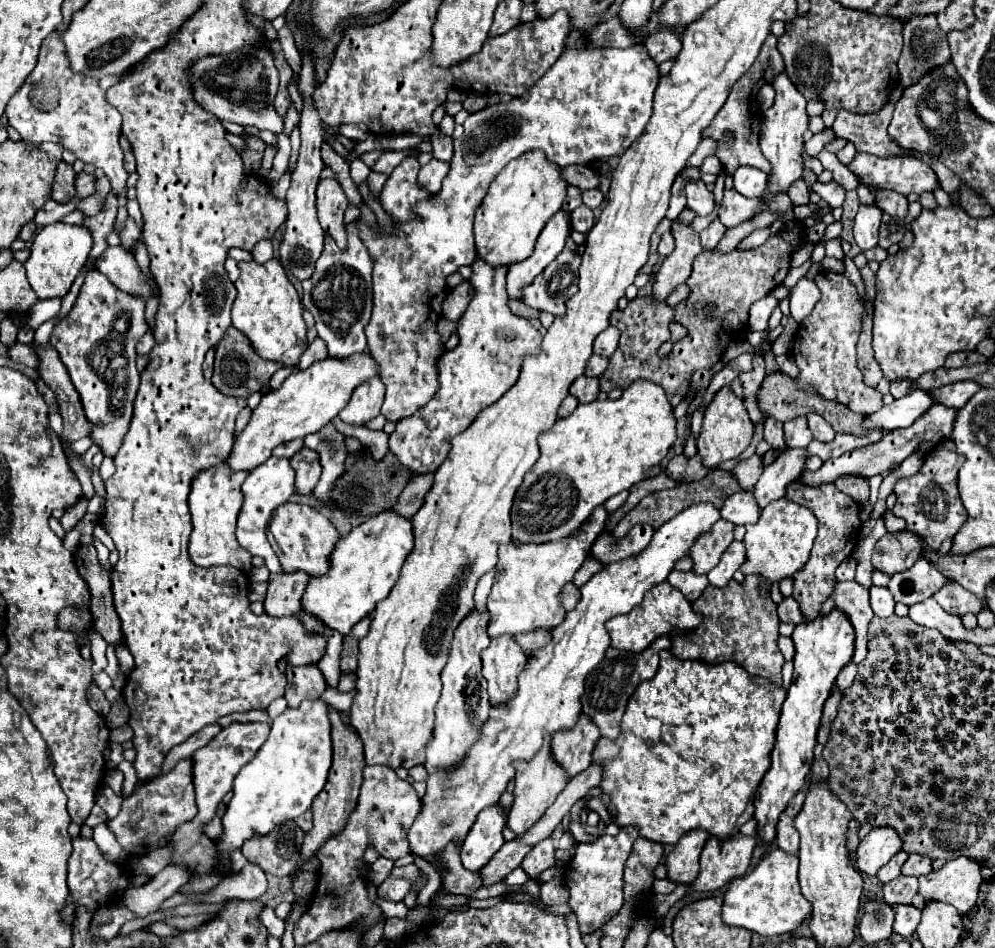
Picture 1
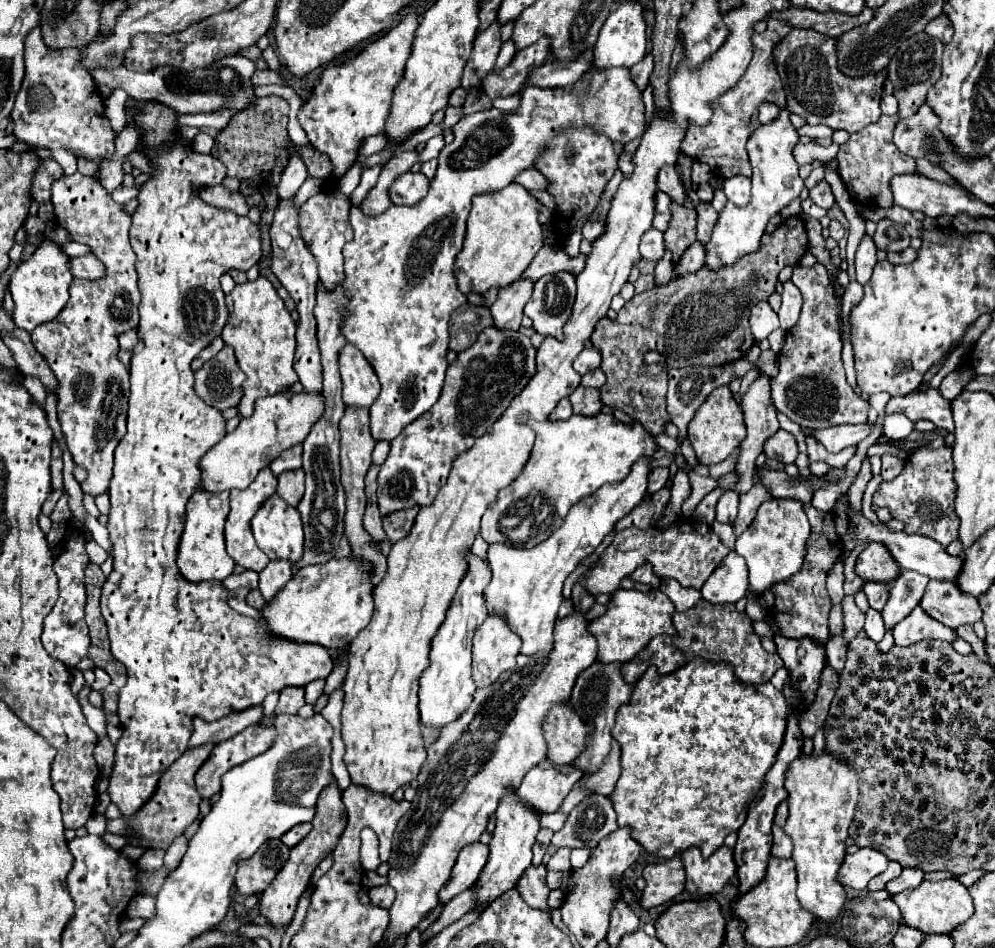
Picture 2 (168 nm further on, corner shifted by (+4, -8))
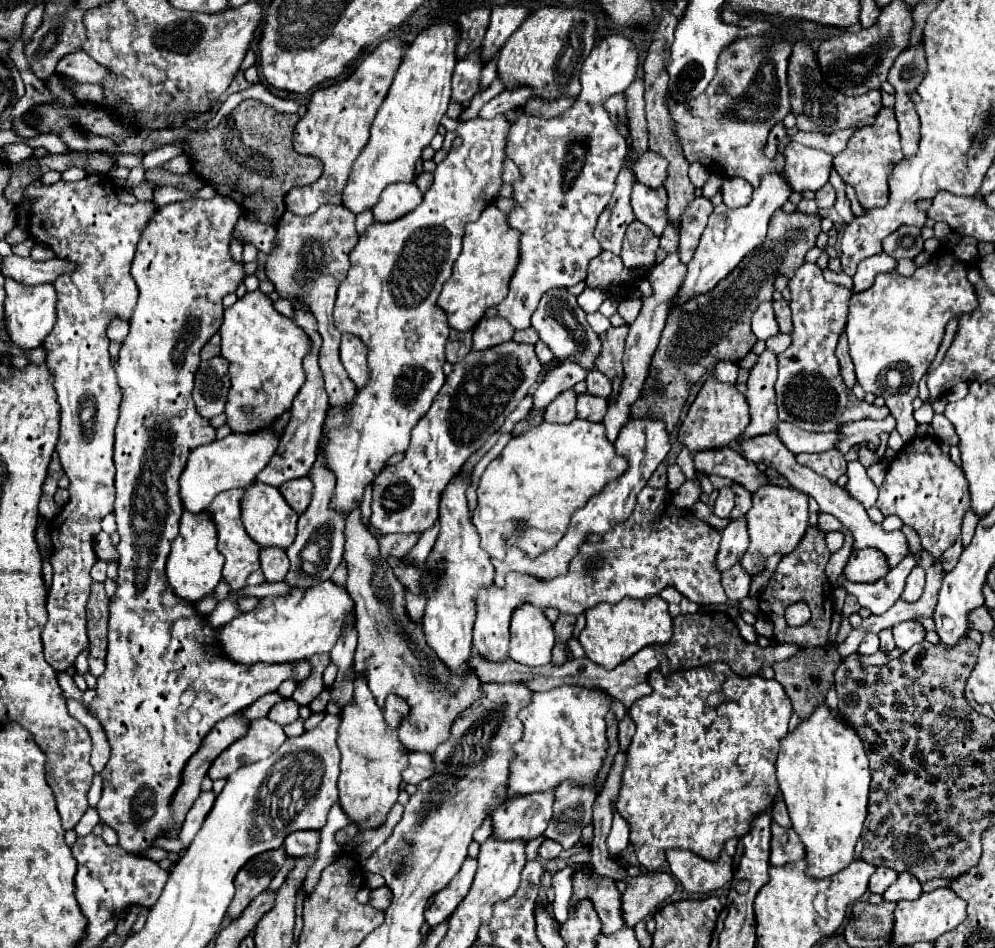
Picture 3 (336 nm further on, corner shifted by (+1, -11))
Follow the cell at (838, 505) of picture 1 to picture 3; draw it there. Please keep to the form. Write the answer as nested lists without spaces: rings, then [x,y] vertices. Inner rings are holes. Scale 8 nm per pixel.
[[[816,526],[808,528],[800,546],[792,554],[784,556],[780,560],[776,572],[772,574],[772,578],[768,582],[768,588],[764,590],[764,594],[760,594],[760,598],[758,598],[760,610],[774,622],[774,636],[776,636],[778,644],[798,644],[800,648],[814,648],[820,644],[828,644],[828,632],[830,632],[832,614],[834,614],[834,588],[830,586],[830,582],[824,574],[828,558],[830,558],[830,550],[826,546],[824,534]],[[796,600],[802,600],[810,606],[812,618],[804,626],[792,628],[784,620],[784,610],[786,610],[786,606],[794,604]]]

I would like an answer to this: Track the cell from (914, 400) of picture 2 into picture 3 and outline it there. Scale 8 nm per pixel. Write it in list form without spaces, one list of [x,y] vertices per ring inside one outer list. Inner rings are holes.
[[[886,416],[880,422],[866,418],[866,420],[852,422],[852,424],[844,424],[840,428],[840,432],[844,434],[844,440],[838,444],[838,450],[842,454],[848,454],[854,444],[862,444],[862,442],[878,444],[880,432],[892,432],[894,428],[896,428],[896,418],[894,416]]]

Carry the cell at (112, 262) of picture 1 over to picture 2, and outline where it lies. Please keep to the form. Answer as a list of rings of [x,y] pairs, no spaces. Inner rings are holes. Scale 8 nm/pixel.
[[[81,255],[81,257],[71,257],[71,275],[77,279],[97,279],[105,275],[105,267],[93,257],[93,255]]]

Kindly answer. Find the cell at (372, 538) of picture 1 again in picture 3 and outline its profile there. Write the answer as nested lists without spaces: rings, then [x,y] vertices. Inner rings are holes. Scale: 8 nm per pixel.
[[[326,580],[324,584],[316,584],[316,588],[308,588],[308,592],[290,588],[284,596],[262,598],[252,612],[240,614],[218,628],[218,644],[226,656],[242,664],[298,662],[314,654],[328,654],[344,634],[344,628],[354,624],[354,620],[354,604],[348,590]]]

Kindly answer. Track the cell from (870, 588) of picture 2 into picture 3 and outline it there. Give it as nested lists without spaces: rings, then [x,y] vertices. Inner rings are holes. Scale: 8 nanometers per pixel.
[[[910,554],[896,568],[892,568],[884,578],[872,584],[854,584],[854,582],[846,582],[844,578],[838,580],[838,584],[844,586],[848,594],[854,594],[862,608],[868,608],[872,614],[884,614],[900,598],[906,578],[914,566],[916,560]]]

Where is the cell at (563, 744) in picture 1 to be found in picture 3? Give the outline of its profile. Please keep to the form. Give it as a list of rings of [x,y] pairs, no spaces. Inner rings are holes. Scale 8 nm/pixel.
[[[556,790],[534,792],[532,796],[516,796],[516,800],[508,800],[508,804],[502,804],[492,814],[492,836],[502,840],[532,840],[540,836],[552,818],[554,798]]]

